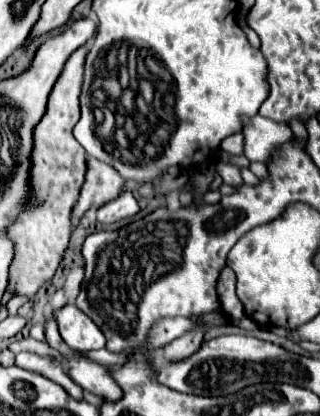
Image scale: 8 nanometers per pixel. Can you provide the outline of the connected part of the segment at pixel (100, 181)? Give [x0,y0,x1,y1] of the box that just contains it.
[73,158,123,228]

